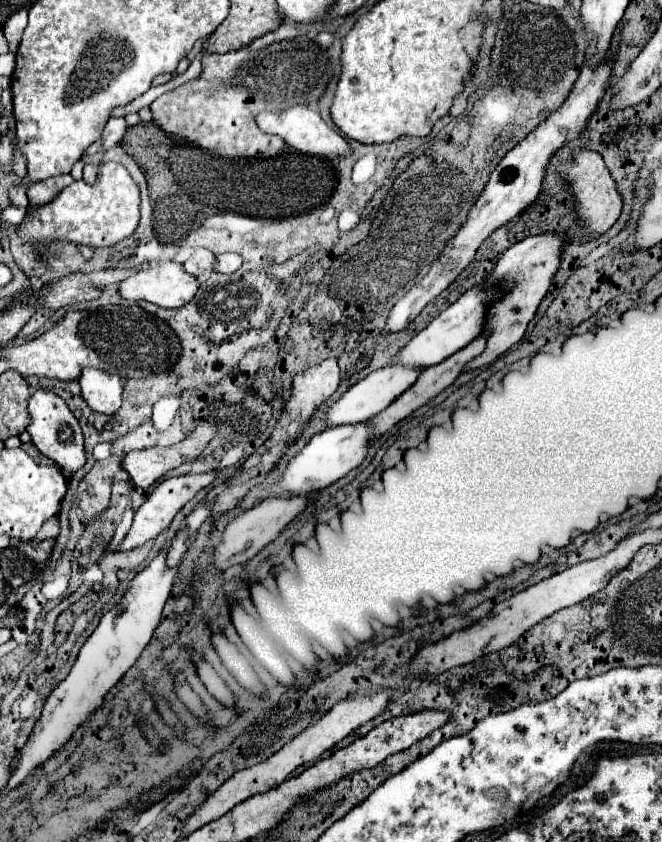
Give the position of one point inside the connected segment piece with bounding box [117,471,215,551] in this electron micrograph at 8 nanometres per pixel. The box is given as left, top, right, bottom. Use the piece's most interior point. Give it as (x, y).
(167, 498)

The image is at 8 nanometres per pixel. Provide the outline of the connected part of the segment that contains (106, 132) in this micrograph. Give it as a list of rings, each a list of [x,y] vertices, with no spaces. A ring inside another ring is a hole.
[[[111,117],[105,125],[105,129],[103,129],[103,135],[101,135],[101,151],[105,153],[111,147],[115,147],[123,139],[125,129],[127,129],[127,123],[125,123],[123,117],[119,117],[119,119]]]

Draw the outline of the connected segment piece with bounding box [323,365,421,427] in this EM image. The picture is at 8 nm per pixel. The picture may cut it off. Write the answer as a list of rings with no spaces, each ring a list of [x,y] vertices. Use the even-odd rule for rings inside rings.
[[[381,367],[373,373],[369,373],[365,379],[361,379],[359,383],[355,383],[353,387],[349,387],[347,393],[343,393],[325,413],[325,427],[341,427],[341,425],[357,425],[357,423],[365,423],[371,417],[375,417],[377,413],[381,413],[385,407],[391,405],[391,401],[395,401],[403,391],[407,391],[407,387],[411,387],[415,383],[415,379],[419,377],[421,371],[405,371],[405,367]]]

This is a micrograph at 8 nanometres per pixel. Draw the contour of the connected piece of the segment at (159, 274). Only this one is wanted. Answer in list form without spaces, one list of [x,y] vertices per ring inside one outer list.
[[[163,261],[123,279],[119,283],[119,295],[123,299],[143,299],[159,307],[177,309],[193,299],[197,287],[197,279],[181,263]]]

